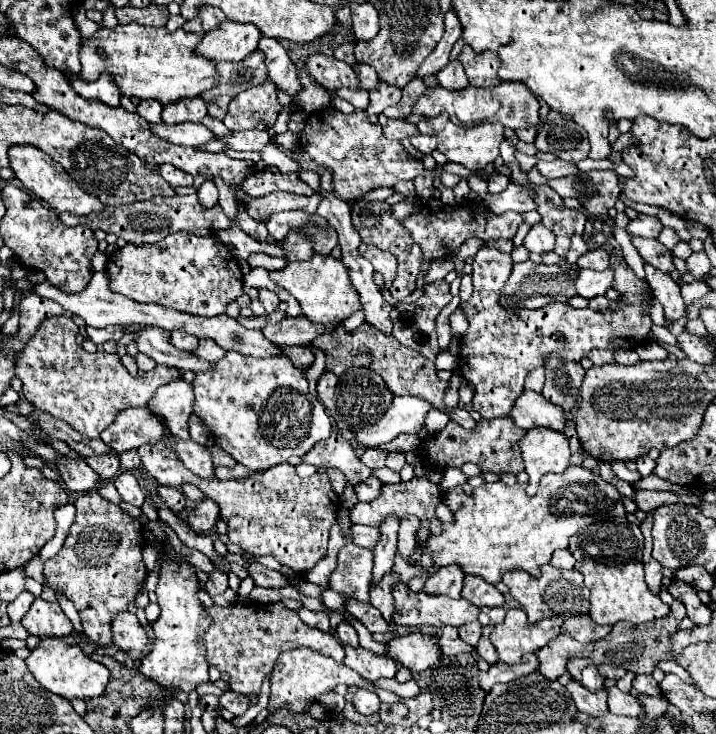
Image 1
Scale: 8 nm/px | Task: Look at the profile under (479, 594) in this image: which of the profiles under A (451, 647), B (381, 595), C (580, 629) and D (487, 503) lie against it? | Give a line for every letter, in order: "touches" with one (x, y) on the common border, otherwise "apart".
A: apart
B: apart
C: apart
D: touches (481, 578)

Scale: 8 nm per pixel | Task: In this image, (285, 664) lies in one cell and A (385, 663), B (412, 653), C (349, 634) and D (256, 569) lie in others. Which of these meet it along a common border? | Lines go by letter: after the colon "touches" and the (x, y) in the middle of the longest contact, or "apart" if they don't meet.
A: touches (356, 672)
B: apart
C: apart
D: apart

